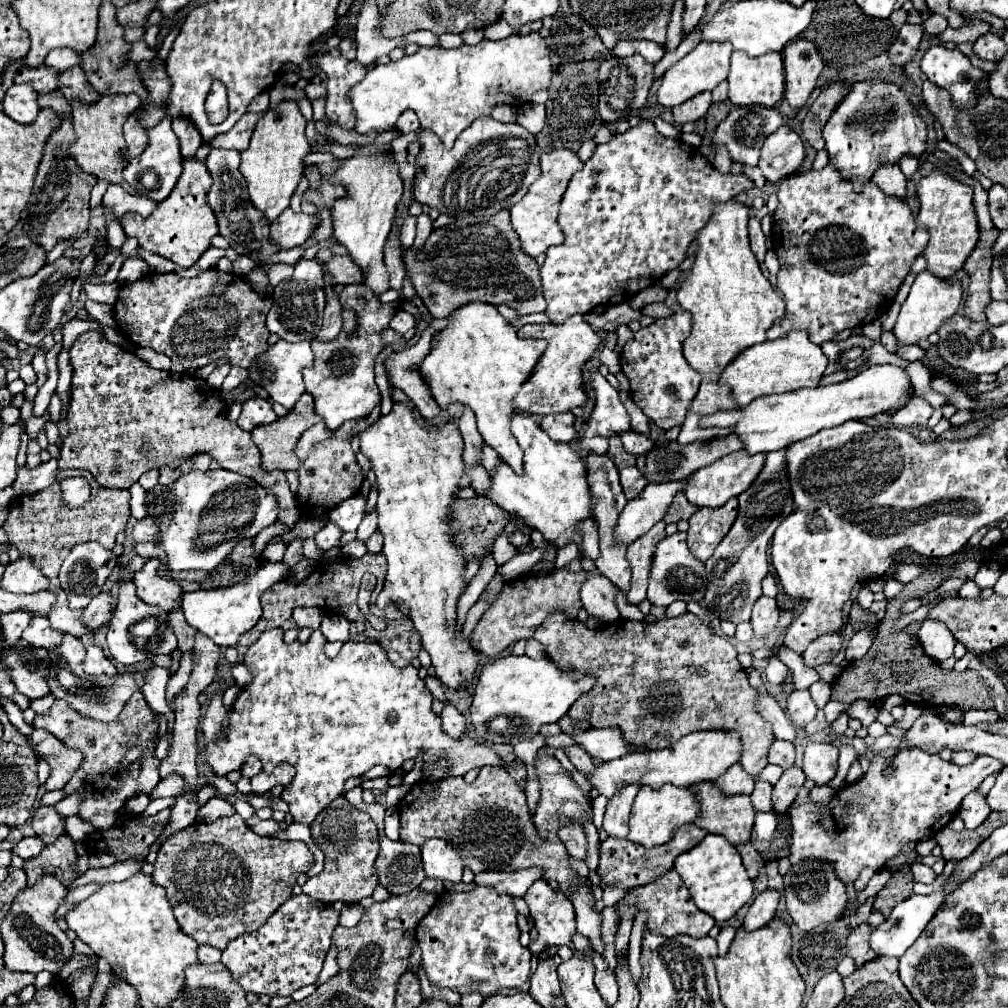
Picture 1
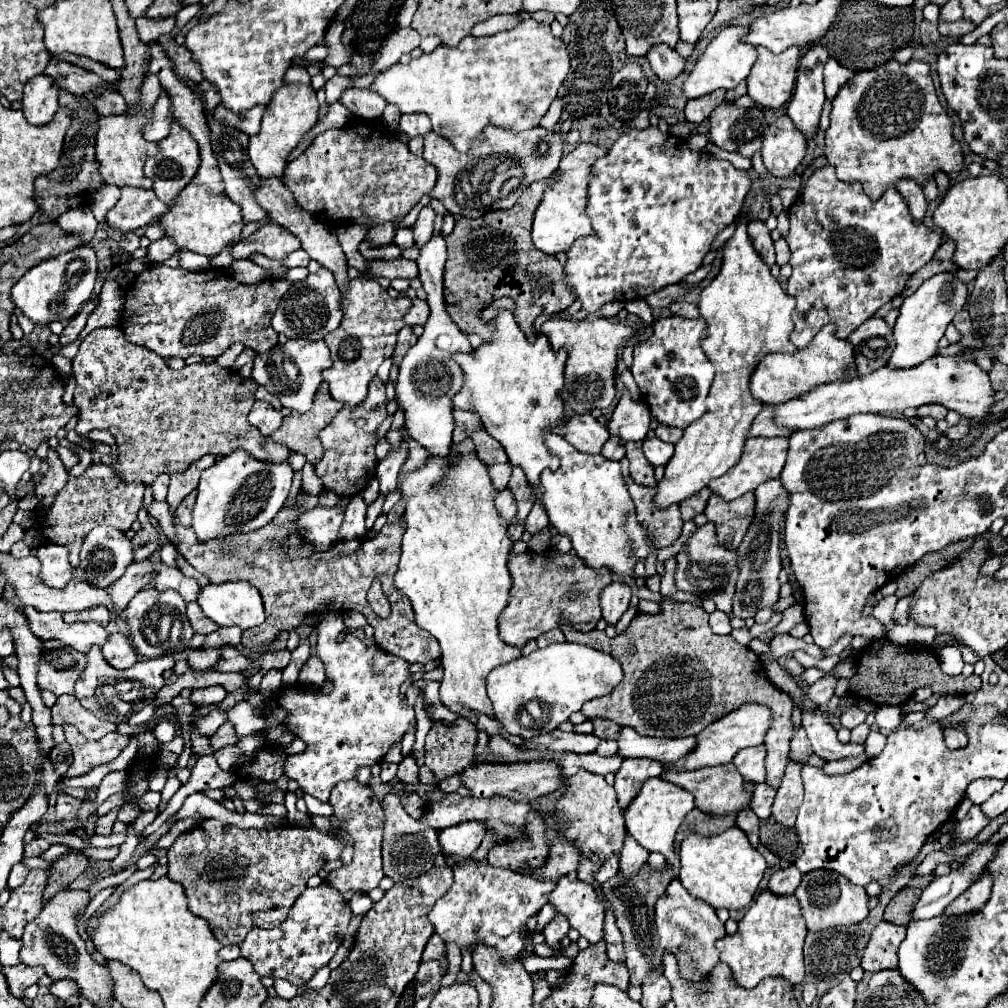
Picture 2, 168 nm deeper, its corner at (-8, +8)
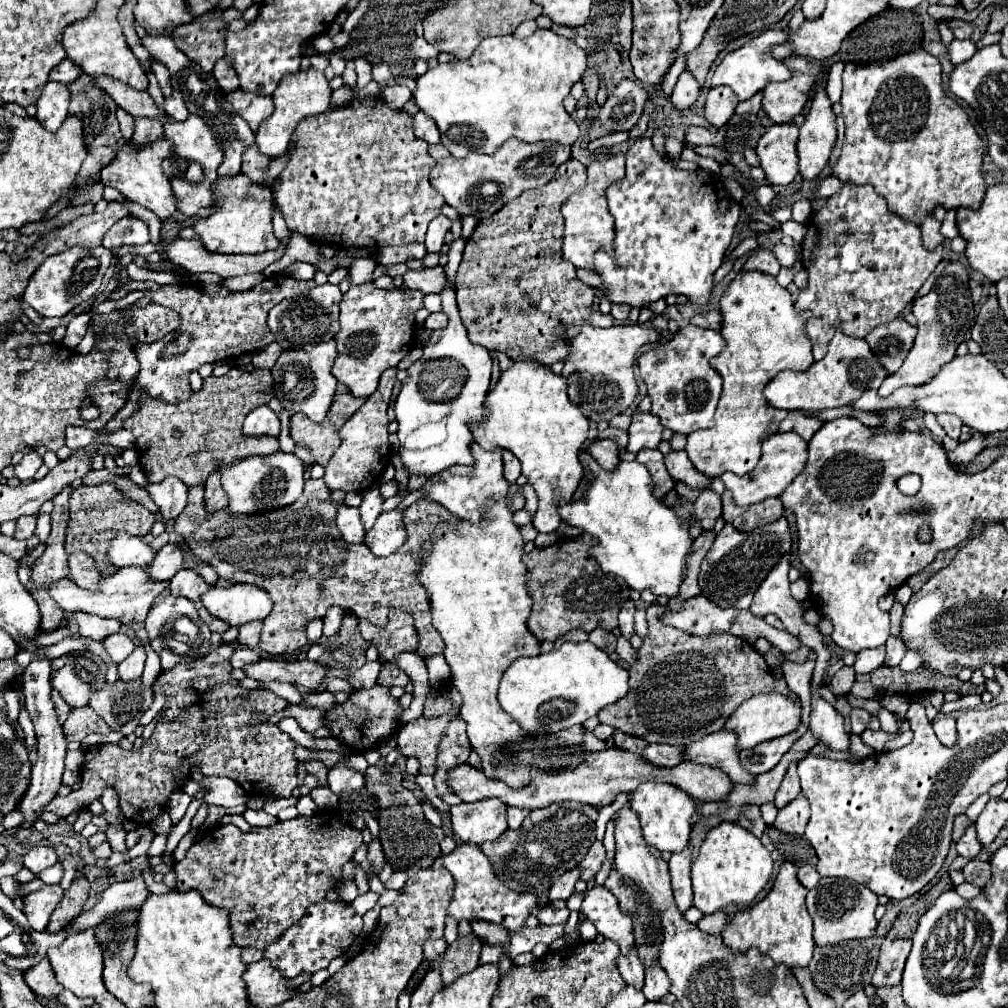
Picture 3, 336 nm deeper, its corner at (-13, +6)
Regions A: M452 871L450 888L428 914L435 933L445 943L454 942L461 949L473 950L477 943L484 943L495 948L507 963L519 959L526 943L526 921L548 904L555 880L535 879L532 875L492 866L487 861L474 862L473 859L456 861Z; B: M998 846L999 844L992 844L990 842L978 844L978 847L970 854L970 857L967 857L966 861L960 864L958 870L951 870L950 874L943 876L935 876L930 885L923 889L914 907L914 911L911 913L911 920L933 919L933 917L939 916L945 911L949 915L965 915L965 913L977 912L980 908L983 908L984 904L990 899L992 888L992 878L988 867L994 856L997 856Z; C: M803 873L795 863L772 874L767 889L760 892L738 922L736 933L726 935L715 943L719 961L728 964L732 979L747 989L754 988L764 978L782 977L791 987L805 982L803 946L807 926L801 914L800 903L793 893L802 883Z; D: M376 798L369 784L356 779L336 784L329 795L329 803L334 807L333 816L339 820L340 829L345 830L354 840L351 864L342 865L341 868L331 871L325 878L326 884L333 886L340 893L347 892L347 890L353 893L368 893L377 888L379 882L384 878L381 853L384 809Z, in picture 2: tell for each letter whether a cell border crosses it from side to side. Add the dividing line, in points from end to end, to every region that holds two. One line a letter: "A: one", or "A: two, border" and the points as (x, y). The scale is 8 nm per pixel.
A: one
B: two, border (987, 870), (959, 894), (945, 908), (946, 910)
C: two, border (767, 889), (775, 895), (783, 896), (793, 893)
D: one

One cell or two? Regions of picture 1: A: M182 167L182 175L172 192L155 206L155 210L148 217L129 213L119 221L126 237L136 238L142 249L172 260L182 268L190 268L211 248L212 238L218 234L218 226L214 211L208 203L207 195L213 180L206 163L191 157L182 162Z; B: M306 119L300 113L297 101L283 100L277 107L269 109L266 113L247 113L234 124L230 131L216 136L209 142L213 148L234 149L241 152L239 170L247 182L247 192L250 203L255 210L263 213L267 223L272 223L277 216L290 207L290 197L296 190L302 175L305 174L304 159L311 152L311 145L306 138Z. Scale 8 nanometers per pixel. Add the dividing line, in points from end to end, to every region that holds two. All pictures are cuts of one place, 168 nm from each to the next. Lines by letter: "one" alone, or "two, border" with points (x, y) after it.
A: one
B: two, border (263, 114), (256, 121), (248, 144), (241, 153)

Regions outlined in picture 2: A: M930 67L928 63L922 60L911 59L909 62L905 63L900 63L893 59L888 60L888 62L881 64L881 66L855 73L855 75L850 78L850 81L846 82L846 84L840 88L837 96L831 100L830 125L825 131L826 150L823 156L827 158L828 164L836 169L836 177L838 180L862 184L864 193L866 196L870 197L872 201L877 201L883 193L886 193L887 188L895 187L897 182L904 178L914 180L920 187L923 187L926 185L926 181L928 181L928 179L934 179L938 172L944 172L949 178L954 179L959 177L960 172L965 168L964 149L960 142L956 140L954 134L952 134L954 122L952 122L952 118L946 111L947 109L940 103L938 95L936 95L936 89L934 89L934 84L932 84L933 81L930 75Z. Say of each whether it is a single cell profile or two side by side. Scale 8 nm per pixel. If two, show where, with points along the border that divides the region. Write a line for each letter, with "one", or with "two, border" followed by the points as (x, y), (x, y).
A: one

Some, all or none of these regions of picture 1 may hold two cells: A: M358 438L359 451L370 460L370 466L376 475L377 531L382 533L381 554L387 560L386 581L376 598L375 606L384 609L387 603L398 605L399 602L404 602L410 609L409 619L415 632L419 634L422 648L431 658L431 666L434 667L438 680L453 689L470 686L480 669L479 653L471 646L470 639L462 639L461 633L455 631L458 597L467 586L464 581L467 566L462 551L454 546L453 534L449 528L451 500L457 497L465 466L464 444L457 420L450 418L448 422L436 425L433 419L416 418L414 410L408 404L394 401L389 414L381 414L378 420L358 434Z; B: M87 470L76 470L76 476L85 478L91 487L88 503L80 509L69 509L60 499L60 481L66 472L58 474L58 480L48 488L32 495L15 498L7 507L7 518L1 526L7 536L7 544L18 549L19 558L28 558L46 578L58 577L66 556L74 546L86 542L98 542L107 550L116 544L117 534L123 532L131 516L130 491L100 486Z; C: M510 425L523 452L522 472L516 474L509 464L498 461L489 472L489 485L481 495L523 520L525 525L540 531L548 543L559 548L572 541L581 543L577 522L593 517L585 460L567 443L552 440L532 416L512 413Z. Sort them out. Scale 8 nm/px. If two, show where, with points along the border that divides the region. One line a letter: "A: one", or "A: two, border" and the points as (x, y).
A: one
B: one
C: one

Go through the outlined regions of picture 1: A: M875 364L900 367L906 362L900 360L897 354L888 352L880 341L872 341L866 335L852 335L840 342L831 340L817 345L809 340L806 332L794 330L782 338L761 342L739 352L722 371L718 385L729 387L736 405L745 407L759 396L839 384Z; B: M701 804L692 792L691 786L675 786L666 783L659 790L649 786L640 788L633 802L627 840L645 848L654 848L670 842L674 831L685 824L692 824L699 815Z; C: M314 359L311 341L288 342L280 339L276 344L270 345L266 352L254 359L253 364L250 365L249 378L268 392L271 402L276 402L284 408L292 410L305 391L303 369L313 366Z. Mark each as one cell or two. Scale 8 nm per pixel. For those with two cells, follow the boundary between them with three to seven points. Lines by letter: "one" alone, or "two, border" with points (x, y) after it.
A: two, border (820, 345), (821, 351), (827, 357), (827, 363), (818, 381), (819, 386)
B: one
C: one

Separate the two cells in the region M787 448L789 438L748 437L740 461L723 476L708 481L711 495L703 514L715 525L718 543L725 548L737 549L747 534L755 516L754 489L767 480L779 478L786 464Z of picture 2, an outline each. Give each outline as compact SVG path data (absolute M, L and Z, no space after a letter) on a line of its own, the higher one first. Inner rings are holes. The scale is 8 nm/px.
M748 437L743 449L742 458L733 465L733 468L719 478L708 481L711 493L718 495L731 502L747 492L754 492L760 484L767 480L779 478L787 460L787 448L789 448L789 438L785 437Z
M747 492L727 502L718 493L711 493L703 514L715 525L718 543L725 548L737 549L755 516L755 494Z

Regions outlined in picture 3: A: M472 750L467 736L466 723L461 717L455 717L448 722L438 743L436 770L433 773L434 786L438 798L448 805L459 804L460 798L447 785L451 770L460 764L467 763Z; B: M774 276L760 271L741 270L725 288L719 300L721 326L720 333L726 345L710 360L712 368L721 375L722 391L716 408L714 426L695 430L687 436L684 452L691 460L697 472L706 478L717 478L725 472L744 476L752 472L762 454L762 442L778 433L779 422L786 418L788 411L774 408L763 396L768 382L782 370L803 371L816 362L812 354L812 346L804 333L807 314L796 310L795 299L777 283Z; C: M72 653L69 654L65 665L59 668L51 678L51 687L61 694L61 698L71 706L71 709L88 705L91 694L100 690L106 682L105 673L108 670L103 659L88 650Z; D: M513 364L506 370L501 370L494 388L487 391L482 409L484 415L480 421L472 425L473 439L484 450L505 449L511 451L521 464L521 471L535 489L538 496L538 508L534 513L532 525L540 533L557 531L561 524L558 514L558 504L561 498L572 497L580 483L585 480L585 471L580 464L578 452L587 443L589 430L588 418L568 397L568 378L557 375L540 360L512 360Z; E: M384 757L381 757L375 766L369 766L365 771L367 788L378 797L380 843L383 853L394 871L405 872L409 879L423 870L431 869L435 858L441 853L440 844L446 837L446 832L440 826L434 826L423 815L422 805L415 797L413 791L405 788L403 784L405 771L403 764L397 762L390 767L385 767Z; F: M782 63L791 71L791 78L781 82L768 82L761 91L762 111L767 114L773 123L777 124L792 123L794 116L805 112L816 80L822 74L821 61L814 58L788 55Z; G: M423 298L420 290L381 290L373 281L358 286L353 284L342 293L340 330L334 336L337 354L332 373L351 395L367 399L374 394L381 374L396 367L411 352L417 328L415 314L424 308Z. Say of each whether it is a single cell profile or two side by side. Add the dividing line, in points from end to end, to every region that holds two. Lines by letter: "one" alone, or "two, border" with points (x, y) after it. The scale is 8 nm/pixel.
A: one
B: one
C: one
D: one
E: one
F: one
G: one

